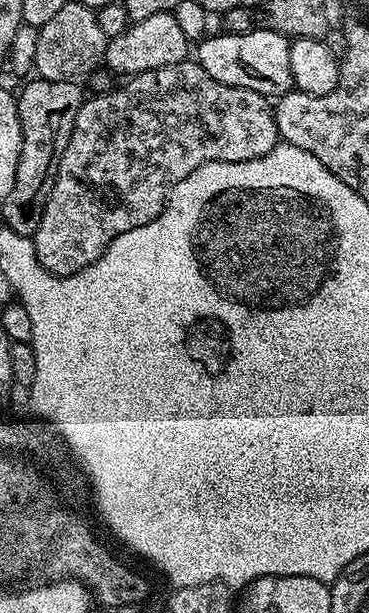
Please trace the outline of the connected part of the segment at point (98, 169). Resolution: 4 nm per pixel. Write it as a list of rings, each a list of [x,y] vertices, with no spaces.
[[[187,59],[180,63],[172,63],[168,67],[156,67],[152,71],[135,73],[129,79],[123,80],[119,89],[110,89],[107,93],[98,93],[95,97],[87,96],[83,100],[80,111],[76,115],[76,123],[72,127],[72,135],[62,152],[62,158],[56,171],[56,183],[52,183],[52,195],[48,195],[48,203],[44,207],[44,215],[40,215],[40,227],[36,227],[32,238],[32,248],[36,251],[38,261],[44,266],[46,272],[55,277],[71,277],[76,271],[96,263],[100,255],[116,239],[116,235],[124,235],[124,231],[132,231],[136,227],[144,227],[166,205],[166,200],[170,197],[171,191],[180,179],[188,179],[196,167],[206,165],[209,161],[227,161],[228,163],[240,163],[241,161],[251,161],[260,159],[268,155],[280,144],[276,119],[274,118],[274,105],[271,98],[260,95],[256,91],[248,91],[241,87],[232,87],[228,83],[220,83],[204,71],[204,67],[198,64],[197,60]]]

